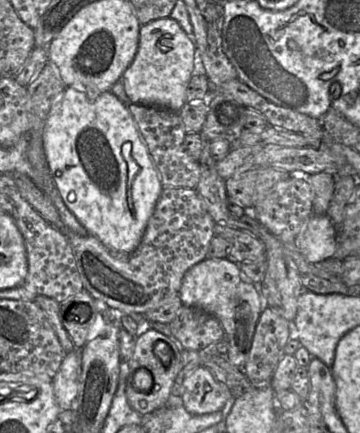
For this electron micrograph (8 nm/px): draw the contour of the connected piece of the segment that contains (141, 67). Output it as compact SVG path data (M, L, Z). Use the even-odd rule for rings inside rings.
M160 18L141 25L139 43L132 63L124 71L122 81L124 90L132 103L156 106L178 113L186 102L186 89L195 73L196 44L183 31L174 19Z

